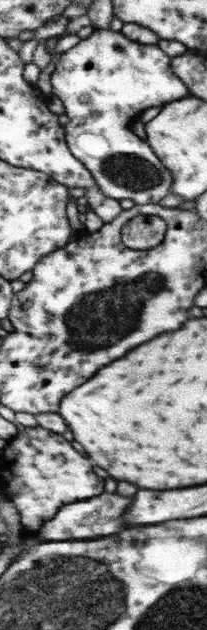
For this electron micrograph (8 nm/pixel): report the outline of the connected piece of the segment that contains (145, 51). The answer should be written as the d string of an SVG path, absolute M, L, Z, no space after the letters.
M95 28L90 36L61 54L56 70L51 74L52 92L62 99L69 117L65 130L70 151L90 169L102 193L110 199L130 199L135 205L159 205L172 191L173 172L162 164L147 140L134 132L134 122L142 121L148 108L163 107L190 95L189 85L173 71L171 62L169 53L157 44L142 44L120 31Z

